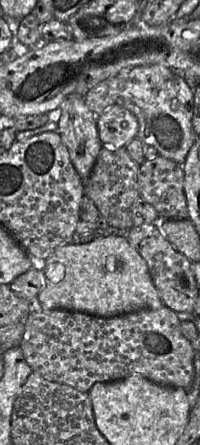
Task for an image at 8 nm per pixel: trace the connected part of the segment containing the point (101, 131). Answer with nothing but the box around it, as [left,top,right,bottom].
[97,103,137,148]

